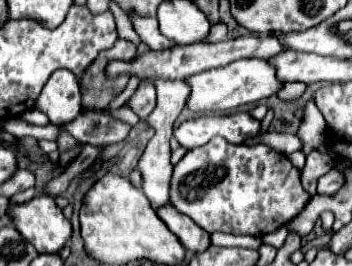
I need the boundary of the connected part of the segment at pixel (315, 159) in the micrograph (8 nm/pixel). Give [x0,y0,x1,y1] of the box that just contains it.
[301,150,333,196]

